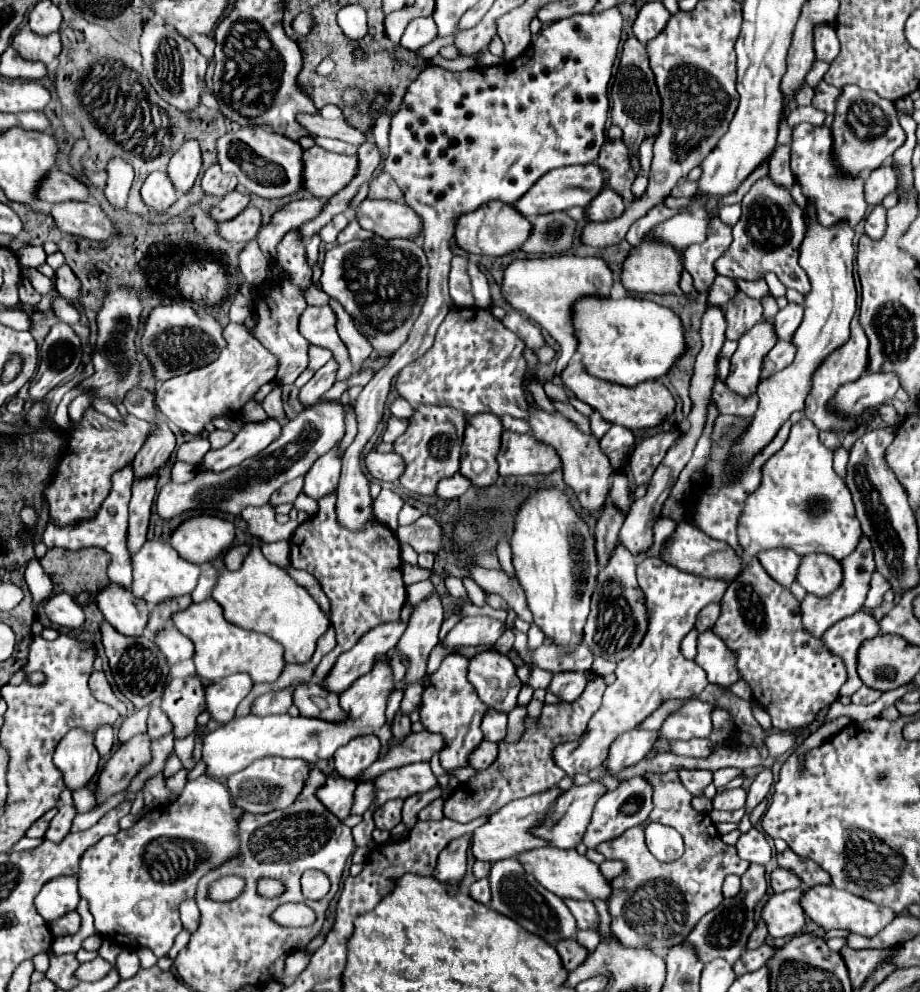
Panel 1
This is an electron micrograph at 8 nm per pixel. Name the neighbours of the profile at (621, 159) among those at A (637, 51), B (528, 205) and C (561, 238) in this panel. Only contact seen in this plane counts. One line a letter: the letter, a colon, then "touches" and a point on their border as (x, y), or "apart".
A: touches (626, 146)
B: touches (603, 169)
C: apart

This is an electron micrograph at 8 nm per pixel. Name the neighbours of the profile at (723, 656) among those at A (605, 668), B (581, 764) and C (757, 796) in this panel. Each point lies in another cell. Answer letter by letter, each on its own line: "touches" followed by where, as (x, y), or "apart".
A: apart
B: touches (703, 669)
C: apart

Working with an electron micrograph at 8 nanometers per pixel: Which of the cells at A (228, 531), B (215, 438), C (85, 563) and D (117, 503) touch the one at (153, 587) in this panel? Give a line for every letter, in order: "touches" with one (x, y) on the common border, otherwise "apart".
A: touches (182, 556)
B: apart
C: apart
D: touches (132, 571)

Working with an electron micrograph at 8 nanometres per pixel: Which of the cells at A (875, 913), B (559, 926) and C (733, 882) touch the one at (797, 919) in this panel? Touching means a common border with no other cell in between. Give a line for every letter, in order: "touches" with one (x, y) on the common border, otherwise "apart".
A: touches (801, 906)
B: apart
C: apart

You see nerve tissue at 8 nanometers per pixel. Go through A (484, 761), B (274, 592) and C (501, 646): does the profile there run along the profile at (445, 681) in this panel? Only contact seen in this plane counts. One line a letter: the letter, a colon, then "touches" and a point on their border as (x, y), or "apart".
A: touches (473, 750)
B: apart
C: apart

